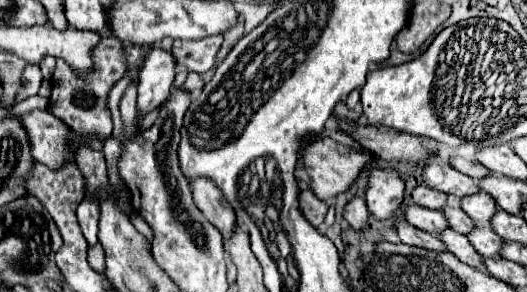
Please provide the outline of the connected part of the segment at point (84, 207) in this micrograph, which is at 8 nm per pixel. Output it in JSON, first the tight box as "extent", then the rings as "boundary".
{"extent":[76,196,100,246],"boundary":[[[96,196],[86,198],[84,202],[80,202],[76,214],[78,214],[78,222],[80,228],[84,232],[84,238],[88,242],[88,246],[94,246],[98,242],[98,220],[100,220],[100,208],[98,202],[94,202]]]}

